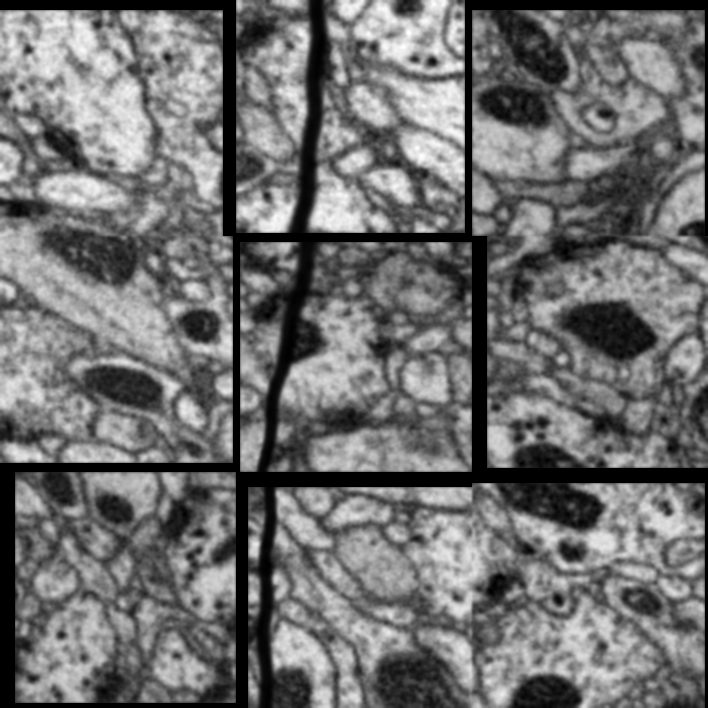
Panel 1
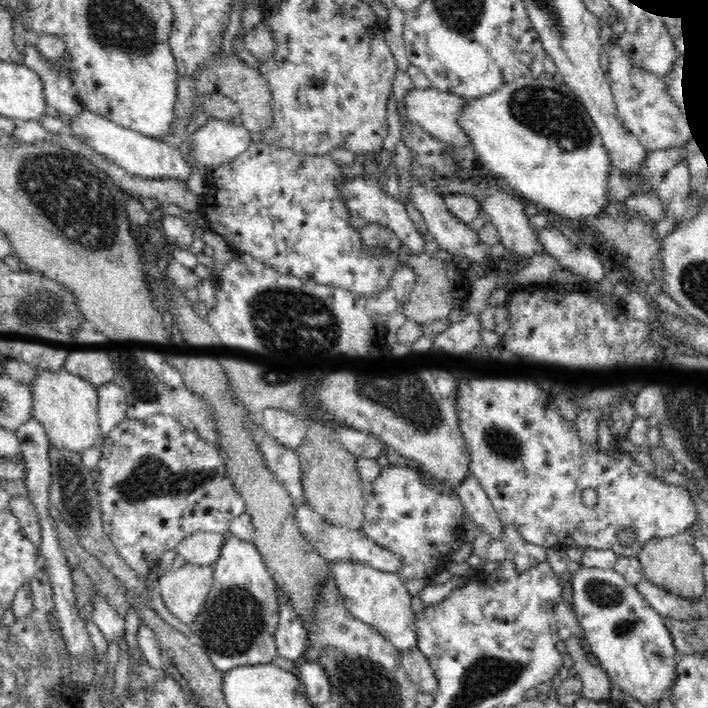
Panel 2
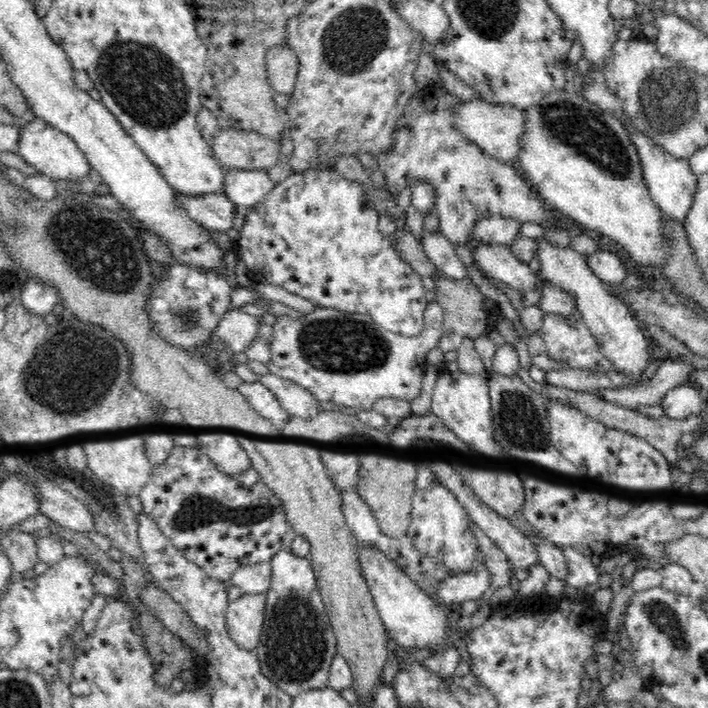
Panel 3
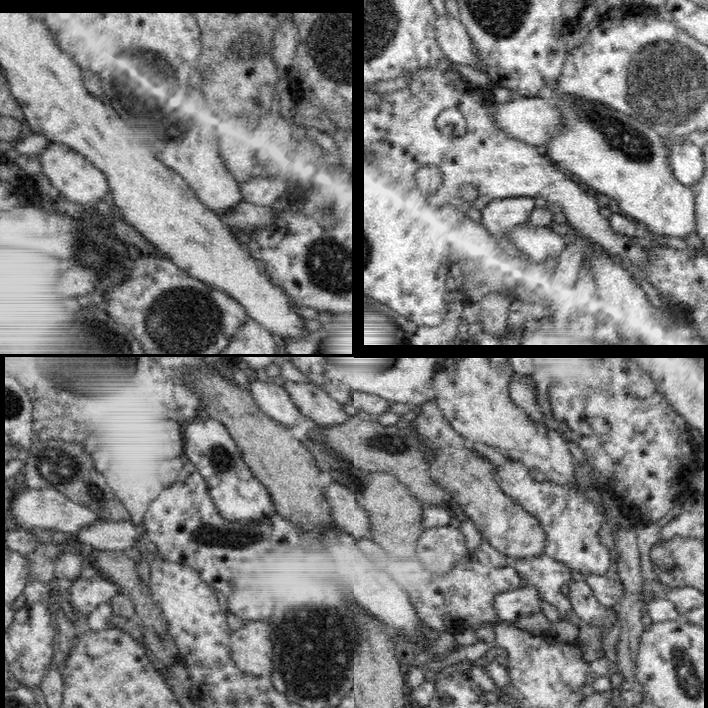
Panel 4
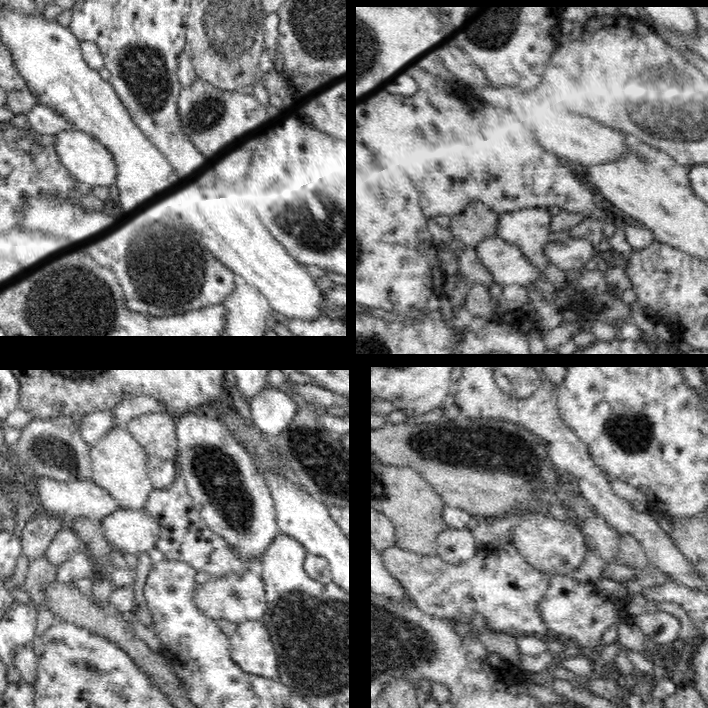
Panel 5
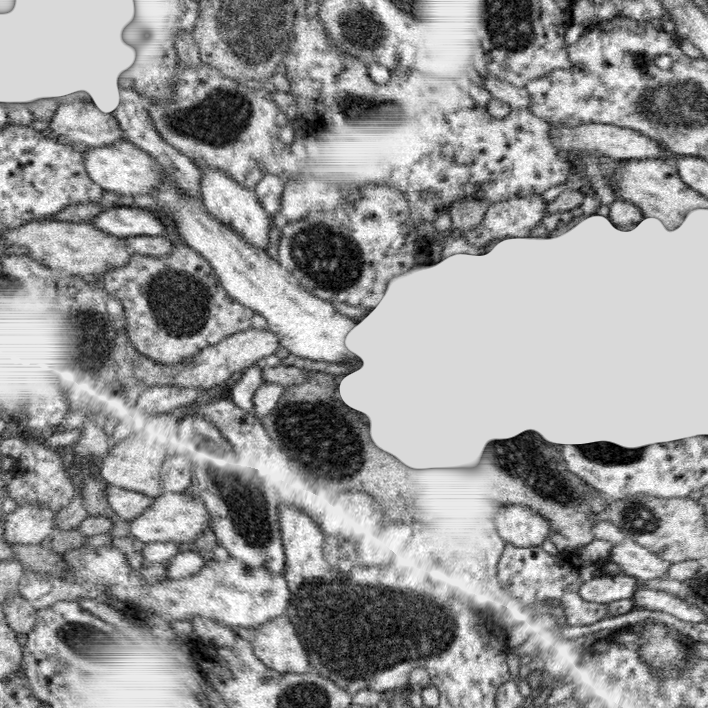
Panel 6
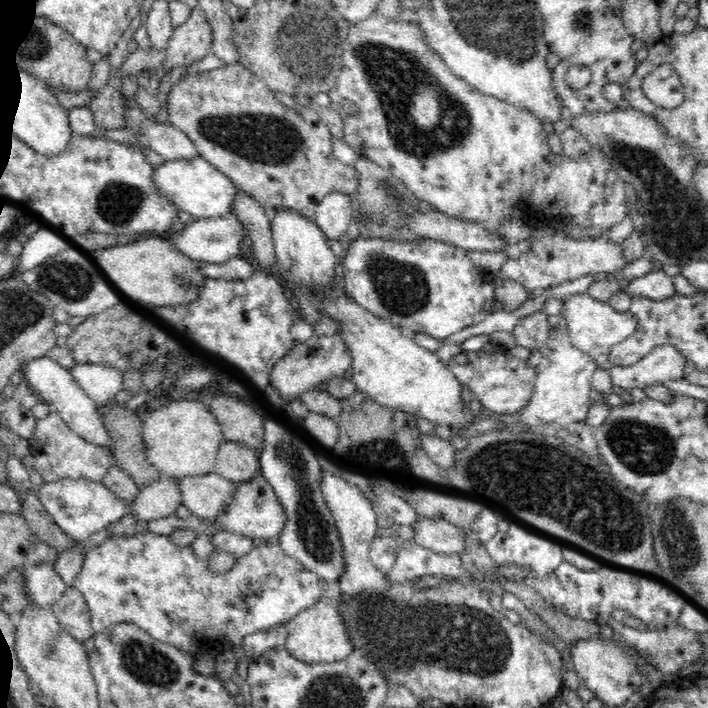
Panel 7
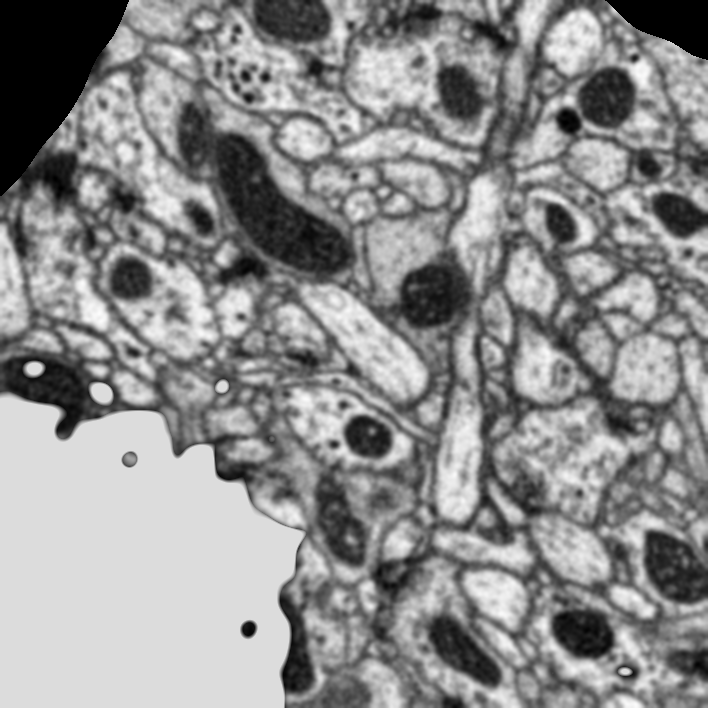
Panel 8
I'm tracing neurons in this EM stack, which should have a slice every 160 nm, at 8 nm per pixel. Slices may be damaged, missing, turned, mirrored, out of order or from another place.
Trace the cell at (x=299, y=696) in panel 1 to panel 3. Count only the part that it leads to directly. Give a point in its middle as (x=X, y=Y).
(x=297, y=646)

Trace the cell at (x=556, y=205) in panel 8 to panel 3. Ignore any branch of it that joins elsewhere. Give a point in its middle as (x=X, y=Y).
(x=219, y=444)

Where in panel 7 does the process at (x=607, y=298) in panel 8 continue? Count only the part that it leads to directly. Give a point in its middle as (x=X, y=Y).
(x=207, y=495)

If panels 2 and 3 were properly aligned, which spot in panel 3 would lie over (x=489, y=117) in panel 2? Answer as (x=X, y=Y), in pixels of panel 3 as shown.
(x=509, y=123)

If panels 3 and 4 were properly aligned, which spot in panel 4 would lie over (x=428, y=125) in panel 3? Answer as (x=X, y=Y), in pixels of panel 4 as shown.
(x=427, y=116)

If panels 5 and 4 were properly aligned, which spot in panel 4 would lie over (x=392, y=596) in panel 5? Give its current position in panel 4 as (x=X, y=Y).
(x=375, y=588)

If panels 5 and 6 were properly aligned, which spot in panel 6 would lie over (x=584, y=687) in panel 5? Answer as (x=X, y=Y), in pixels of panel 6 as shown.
(x=535, y=654)

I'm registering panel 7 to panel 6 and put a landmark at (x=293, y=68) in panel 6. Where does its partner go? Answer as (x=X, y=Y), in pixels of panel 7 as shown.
(x=349, y=96)

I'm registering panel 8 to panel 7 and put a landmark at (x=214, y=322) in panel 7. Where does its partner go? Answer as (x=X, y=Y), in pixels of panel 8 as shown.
(x=551, y=489)

